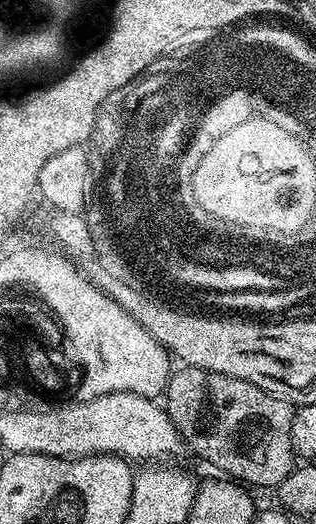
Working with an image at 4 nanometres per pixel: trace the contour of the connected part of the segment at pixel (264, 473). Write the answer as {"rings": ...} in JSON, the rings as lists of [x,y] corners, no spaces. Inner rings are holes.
{"rings":[[[186,366],[178,369],[165,387],[163,407],[188,451],[190,448],[199,459],[218,468],[218,473],[242,485],[273,490],[283,483],[295,467],[291,442],[294,405],[227,374]]]}

